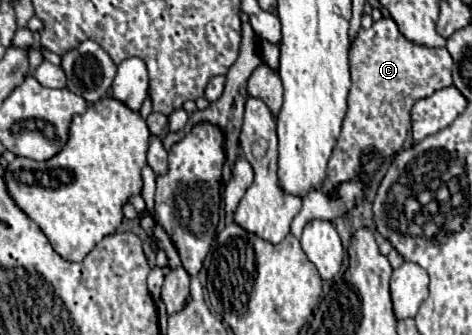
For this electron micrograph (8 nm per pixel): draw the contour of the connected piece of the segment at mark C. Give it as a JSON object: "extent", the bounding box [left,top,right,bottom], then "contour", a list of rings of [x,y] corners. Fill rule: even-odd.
{"extent":[321,18,451,196],"contour":[[[381,18],[373,22],[371,28],[361,28],[351,44],[349,52],[349,62],[351,62],[351,80],[355,86],[349,90],[349,110],[343,122],[341,136],[337,140],[337,146],[333,150],[333,156],[327,166],[327,176],[321,184],[321,192],[335,196],[339,184],[343,182],[353,182],[357,178],[363,180],[365,186],[371,184],[371,178],[379,172],[381,164],[393,156],[397,150],[403,148],[405,138],[411,128],[411,108],[417,100],[423,100],[431,96],[431,92],[437,92],[439,88],[449,88],[451,82],[451,54],[447,48],[423,48],[411,44],[405,36],[401,36],[395,20],[392,18]],[[369,154],[369,160],[363,164],[363,156]]]}

